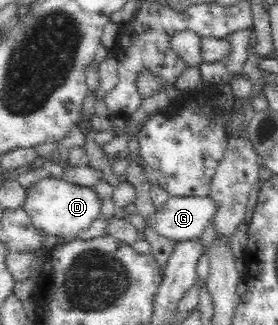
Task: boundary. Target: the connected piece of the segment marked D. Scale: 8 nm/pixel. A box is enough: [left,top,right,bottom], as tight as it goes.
[23,178,103,239]

